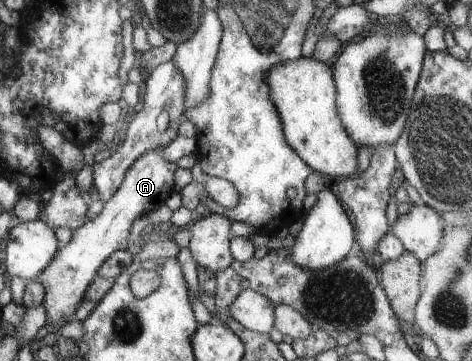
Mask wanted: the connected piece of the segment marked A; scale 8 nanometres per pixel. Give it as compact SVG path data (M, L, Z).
M164 148L150 150L137 159L126 170L120 187L104 204L102 211L82 227L75 229L72 239L60 247L53 261L33 280L38 281L45 289L43 306L47 313L47 325L44 332L57 331L60 334L59 329L64 324L76 319L79 306L106 259L129 246L129 235L135 219L152 213L166 203L168 195L174 189L174 171L177 165L160 157L163 150Z

